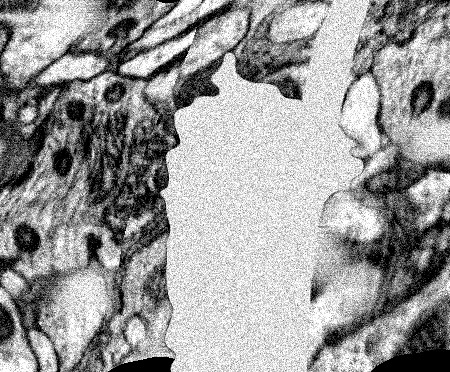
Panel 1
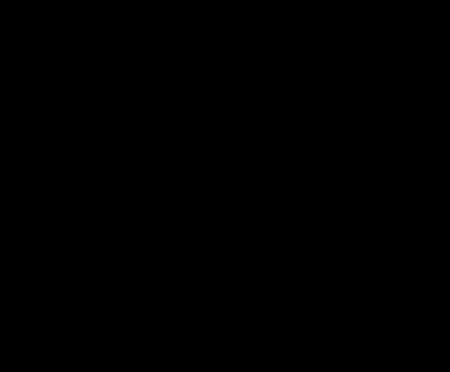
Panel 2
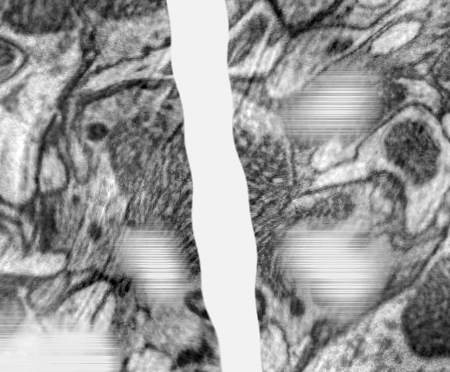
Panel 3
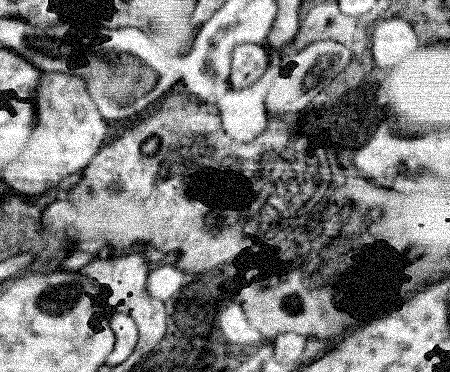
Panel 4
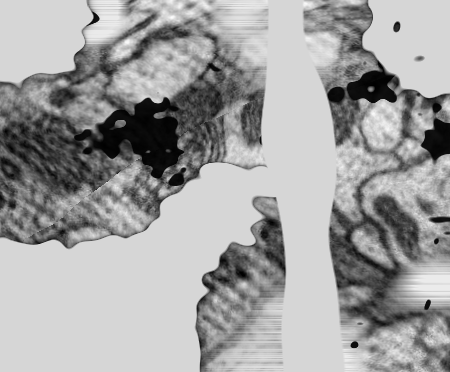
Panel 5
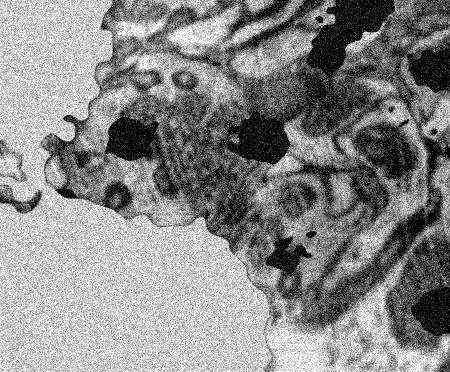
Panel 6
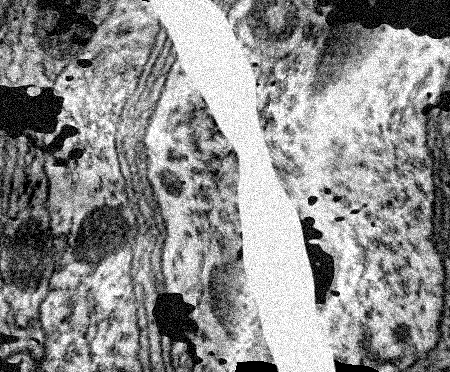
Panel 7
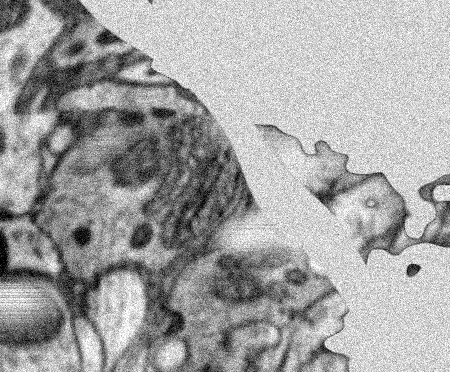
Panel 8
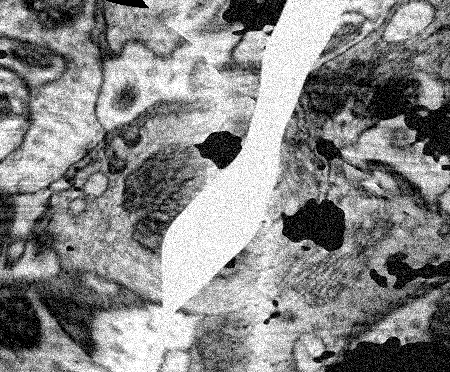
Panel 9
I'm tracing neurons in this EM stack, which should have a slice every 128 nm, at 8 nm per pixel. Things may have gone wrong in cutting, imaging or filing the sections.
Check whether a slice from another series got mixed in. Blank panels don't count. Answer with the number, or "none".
7

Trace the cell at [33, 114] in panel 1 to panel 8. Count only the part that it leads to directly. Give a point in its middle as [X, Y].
[61, 142]

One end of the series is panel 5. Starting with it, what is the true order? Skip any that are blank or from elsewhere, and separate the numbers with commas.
5, 1, 8, 6, 3, 9, 4

